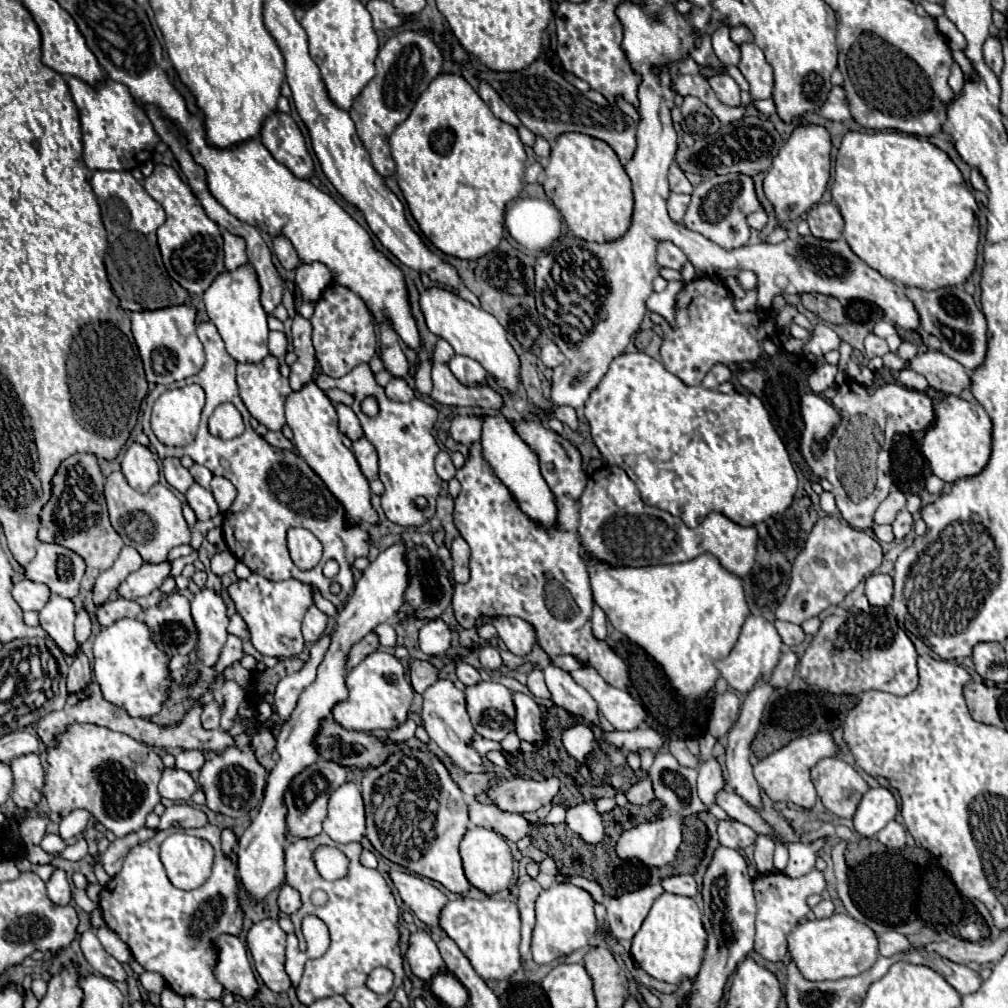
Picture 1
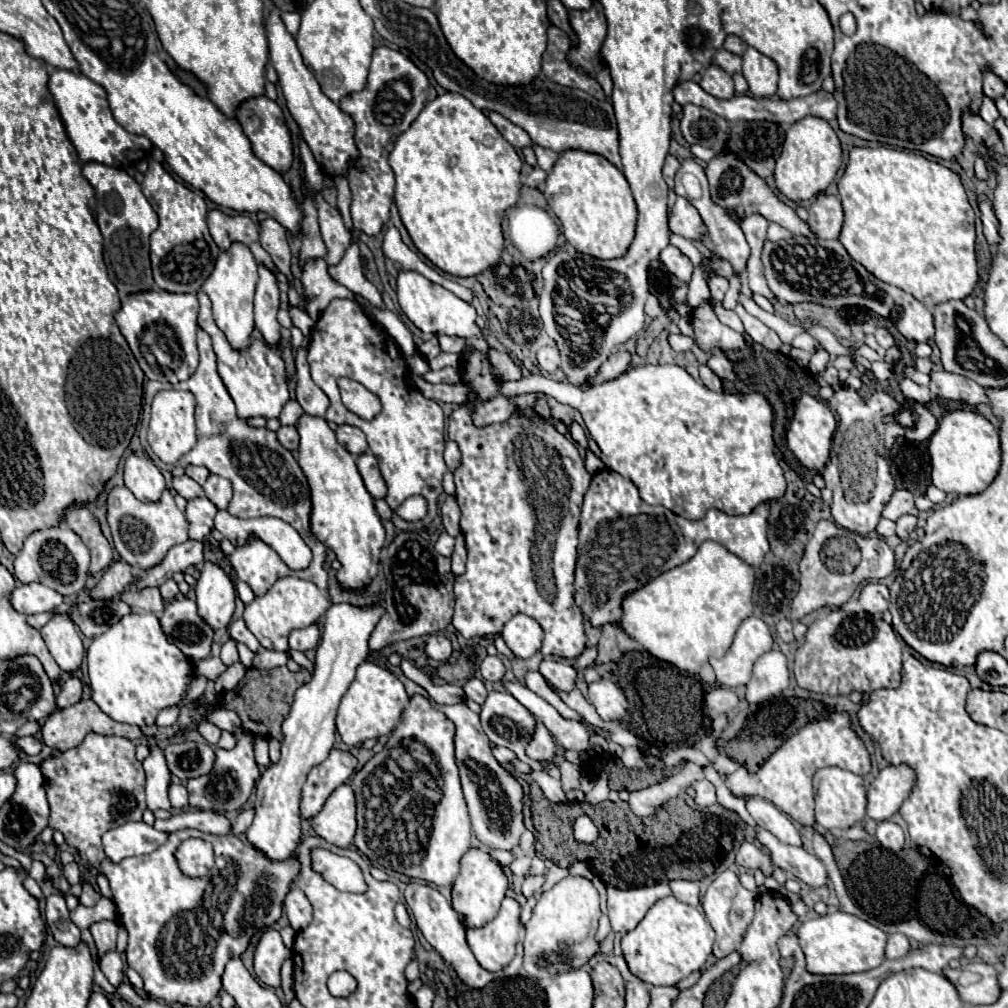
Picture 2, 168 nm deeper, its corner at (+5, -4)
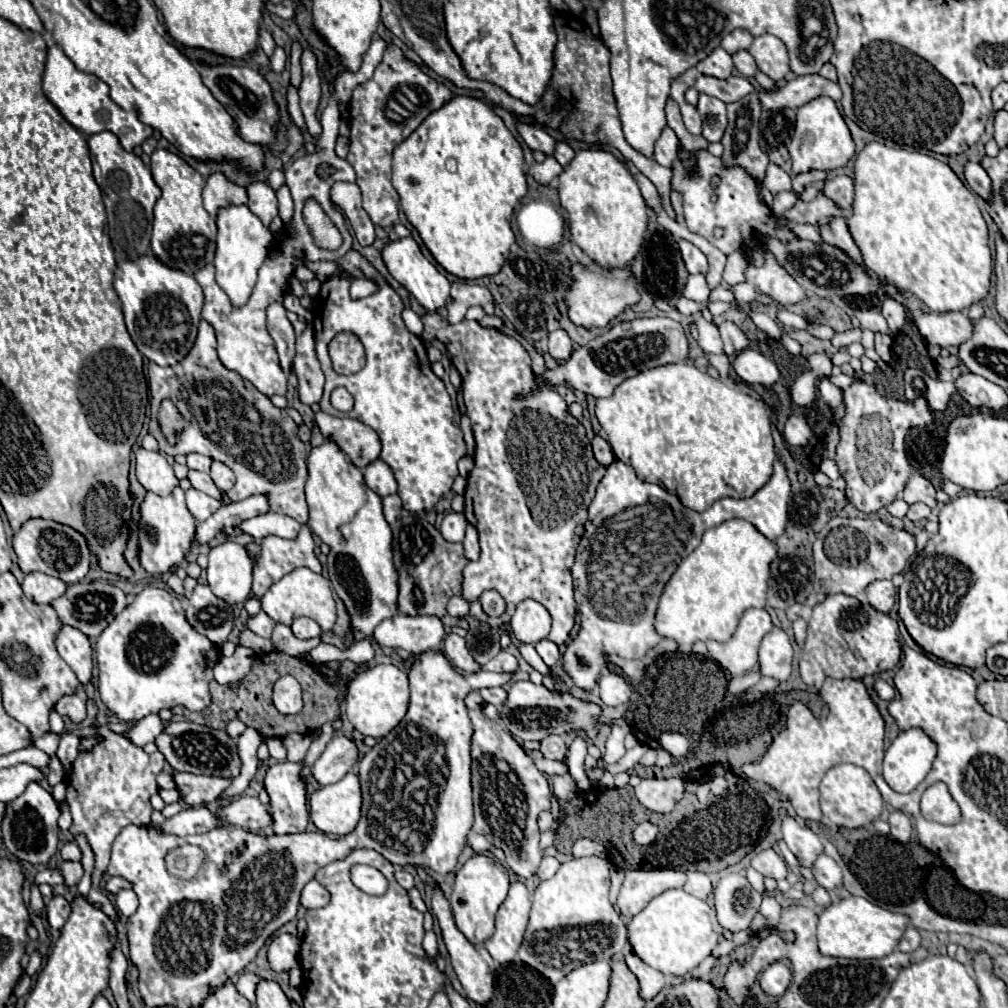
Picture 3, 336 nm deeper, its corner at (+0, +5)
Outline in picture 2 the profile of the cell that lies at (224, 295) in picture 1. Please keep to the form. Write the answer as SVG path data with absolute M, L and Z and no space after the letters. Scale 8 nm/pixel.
M233 243L225 253L219 255L213 273L201 287L201 291L207 293L207 297L213 303L213 319L217 327L225 333L227 341L235 349L247 349L253 343L253 331L255 331L253 297L255 297L257 281L259 275L257 275L257 263L253 253L245 245Z

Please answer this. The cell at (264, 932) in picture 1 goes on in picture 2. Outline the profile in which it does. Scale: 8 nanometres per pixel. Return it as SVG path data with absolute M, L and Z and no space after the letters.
M265 929L255 945L255 975L267 987L279 987L281 985L279 969L289 955L291 951L283 945L279 931Z

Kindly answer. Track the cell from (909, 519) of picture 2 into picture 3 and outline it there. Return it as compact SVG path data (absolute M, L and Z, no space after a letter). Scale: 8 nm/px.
M918 502L918 504L912 504L912 506L910 506L910 510L908 510L908 514L906 514L906 516L908 516L912 522L918 522L918 520L928 518L928 516L930 516L930 512L932 512L932 510L930 510L928 506L924 506L922 502Z

